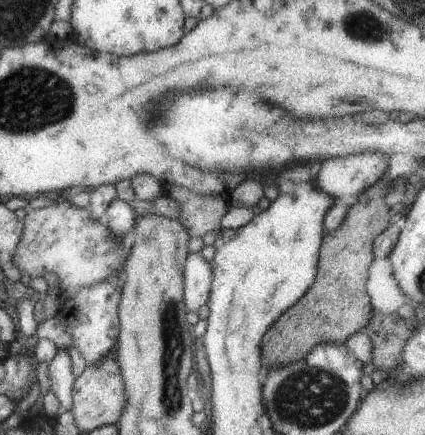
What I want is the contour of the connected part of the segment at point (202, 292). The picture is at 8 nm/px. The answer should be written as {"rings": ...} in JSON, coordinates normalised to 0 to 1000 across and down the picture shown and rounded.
{"rings":[[[473,579],[445,586],[435,600],[431,685],[440,715],[466,715],[487,697],[496,671],[501,623]]]}

